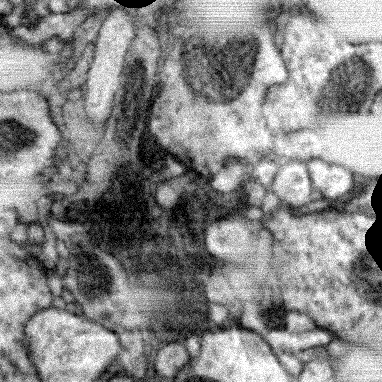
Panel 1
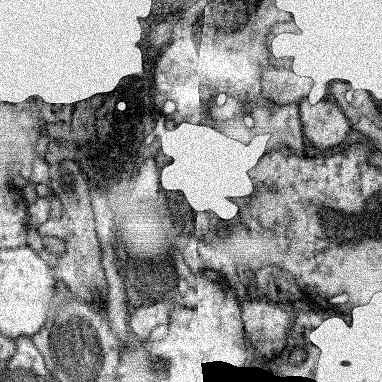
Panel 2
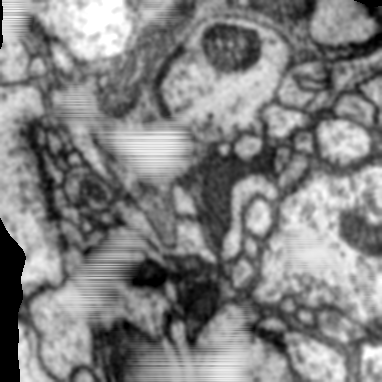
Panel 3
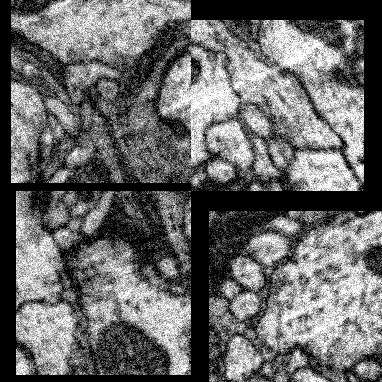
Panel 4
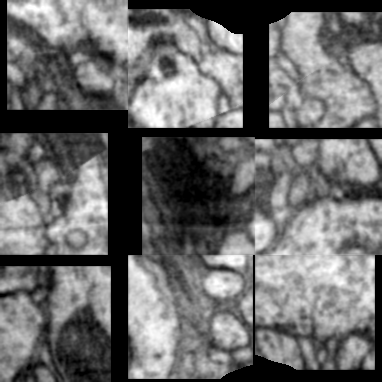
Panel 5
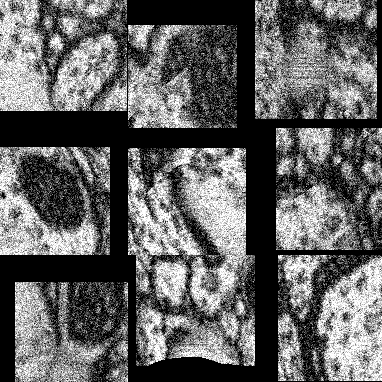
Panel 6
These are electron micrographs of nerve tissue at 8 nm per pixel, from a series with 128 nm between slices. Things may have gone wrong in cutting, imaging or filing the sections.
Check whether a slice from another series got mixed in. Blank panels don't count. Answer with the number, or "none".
6

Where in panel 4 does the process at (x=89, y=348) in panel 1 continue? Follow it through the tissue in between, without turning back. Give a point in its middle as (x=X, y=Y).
(x=44, y=329)

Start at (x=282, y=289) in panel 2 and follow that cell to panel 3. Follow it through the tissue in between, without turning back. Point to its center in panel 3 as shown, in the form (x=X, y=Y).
(x=335, y=326)

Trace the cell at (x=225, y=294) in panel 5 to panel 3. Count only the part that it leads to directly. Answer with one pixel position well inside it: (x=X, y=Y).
(x=243, y=272)

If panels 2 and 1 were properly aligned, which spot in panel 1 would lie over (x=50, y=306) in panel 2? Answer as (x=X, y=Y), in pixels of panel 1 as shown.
(x=84, y=362)

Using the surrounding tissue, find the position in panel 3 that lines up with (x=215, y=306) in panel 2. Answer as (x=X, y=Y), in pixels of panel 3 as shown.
(x=267, y=349)

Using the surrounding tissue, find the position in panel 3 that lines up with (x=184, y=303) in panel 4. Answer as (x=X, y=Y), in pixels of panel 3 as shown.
(x=179, y=297)

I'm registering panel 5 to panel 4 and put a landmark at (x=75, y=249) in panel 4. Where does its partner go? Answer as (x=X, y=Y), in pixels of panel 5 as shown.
(x=61, y=232)

